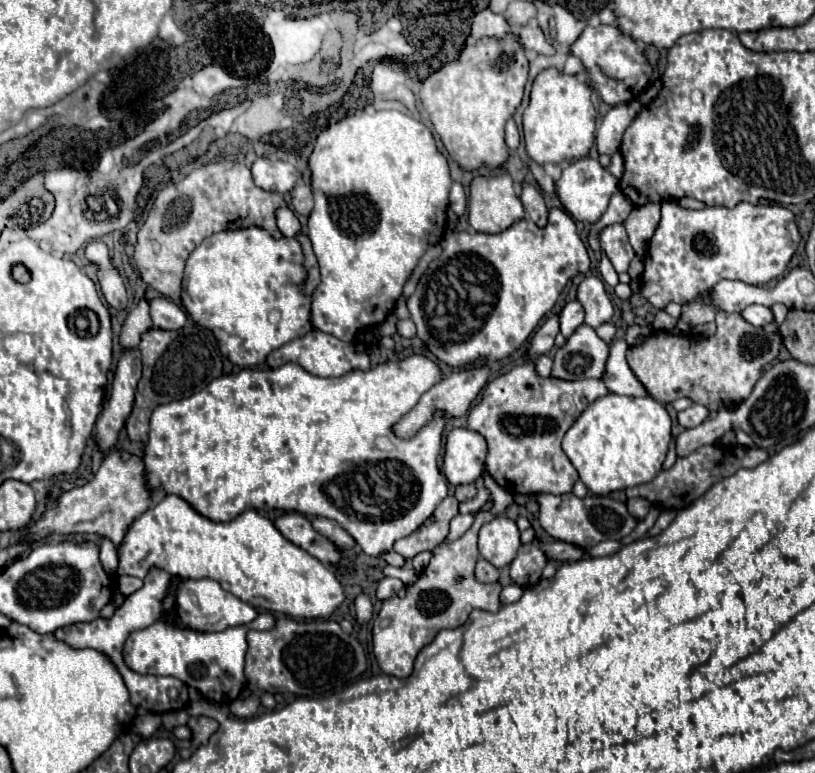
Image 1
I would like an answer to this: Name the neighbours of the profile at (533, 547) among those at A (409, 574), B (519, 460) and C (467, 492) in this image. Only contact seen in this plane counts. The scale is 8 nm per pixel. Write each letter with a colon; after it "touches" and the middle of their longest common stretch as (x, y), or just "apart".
A: apart
B: apart
C: apart

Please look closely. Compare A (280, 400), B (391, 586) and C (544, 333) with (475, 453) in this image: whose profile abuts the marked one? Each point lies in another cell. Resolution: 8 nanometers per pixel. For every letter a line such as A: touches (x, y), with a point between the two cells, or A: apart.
A: touches (441, 467)
B: apart
C: apart

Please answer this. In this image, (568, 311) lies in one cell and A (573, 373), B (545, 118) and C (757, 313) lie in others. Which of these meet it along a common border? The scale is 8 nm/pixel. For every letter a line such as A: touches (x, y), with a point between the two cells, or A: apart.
A: touches (575, 329)
B: apart
C: apart

